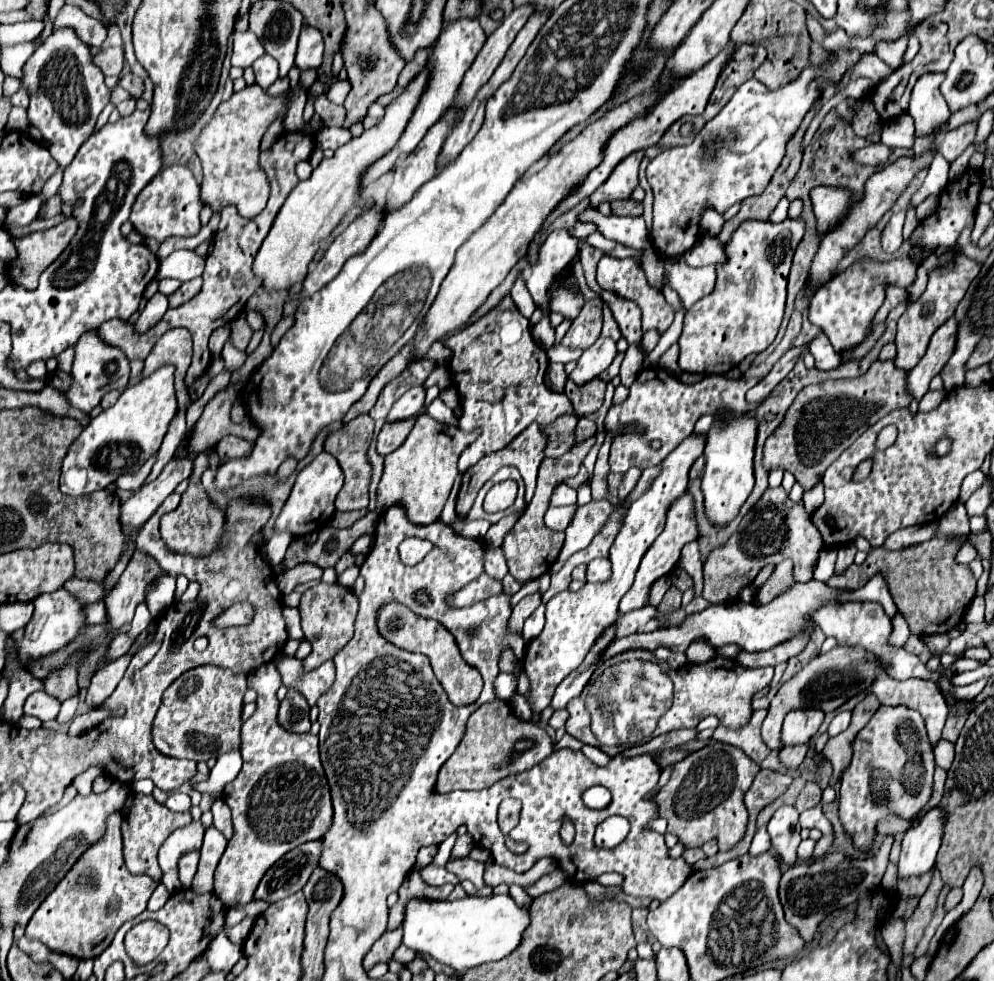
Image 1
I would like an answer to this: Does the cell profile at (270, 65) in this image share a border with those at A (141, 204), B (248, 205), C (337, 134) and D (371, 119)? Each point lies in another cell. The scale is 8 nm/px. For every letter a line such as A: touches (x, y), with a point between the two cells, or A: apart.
A: apart
B: touches (260, 86)
C: apart
D: apart

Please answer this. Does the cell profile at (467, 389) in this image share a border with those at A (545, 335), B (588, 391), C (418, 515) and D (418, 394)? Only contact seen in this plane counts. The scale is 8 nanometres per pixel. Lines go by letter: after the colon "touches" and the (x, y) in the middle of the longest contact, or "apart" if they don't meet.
A: touches (536, 342)
B: touches (570, 401)
C: touches (467, 445)
D: apart

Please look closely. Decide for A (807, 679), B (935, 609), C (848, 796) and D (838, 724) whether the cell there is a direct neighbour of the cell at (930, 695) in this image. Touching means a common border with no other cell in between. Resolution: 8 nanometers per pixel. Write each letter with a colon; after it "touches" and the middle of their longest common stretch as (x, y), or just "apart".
A: touches (874, 676)
B: apart
C: touches (918, 713)
D: apart

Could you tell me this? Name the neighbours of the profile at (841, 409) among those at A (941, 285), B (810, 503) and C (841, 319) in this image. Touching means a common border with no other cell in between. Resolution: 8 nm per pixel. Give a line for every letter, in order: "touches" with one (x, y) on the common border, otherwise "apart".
A: touches (898, 367)
B: touches (813, 487)
C: apart

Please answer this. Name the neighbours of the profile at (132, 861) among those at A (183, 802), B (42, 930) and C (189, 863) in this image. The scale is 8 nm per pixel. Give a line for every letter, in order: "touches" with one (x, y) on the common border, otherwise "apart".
A: touches (174, 811)
B: touches (124, 858)
C: apart

